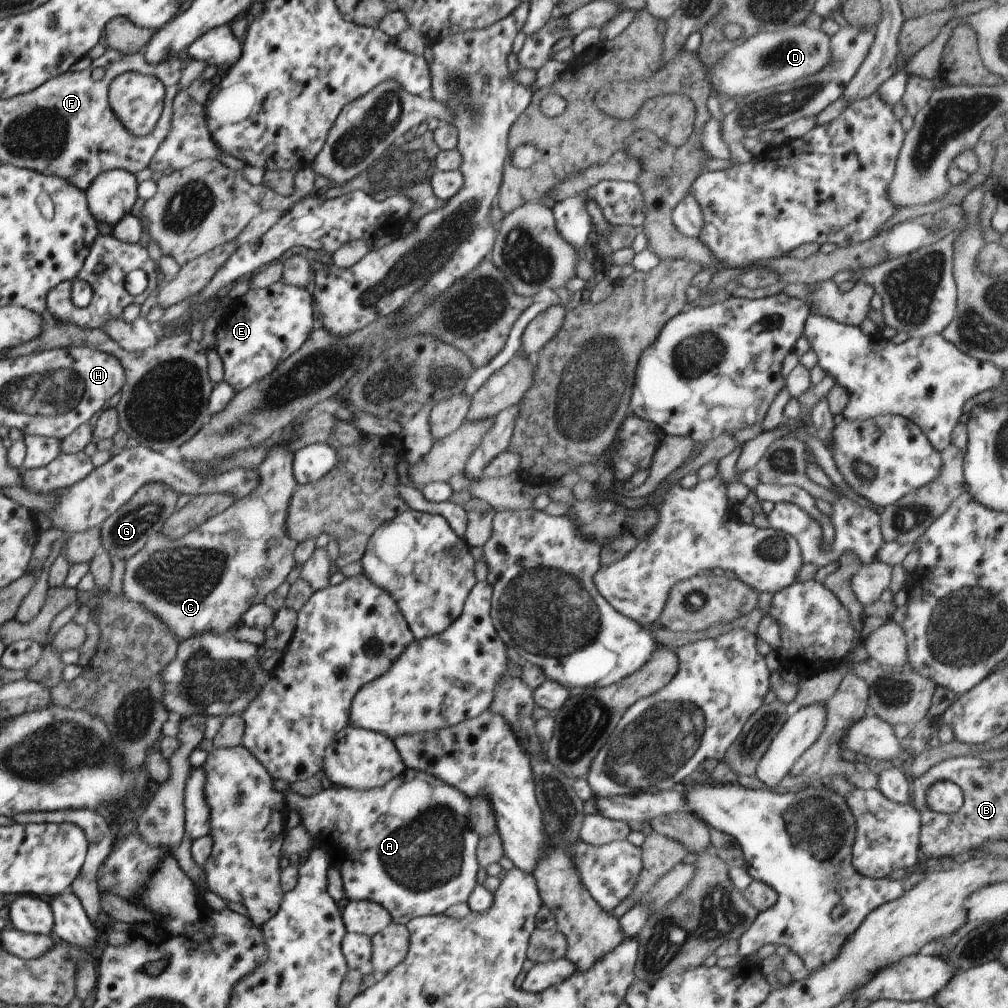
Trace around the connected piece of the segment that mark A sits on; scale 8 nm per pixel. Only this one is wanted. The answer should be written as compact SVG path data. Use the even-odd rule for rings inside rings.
M405 769L404 772L395 780L392 778L390 782L381 787L375 787L370 790L354 790L350 788L340 788L334 786L325 787L314 796L300 796L298 793L290 792L285 798L288 809L298 812L301 818L301 825L308 830L308 834L314 840L316 849L325 850L329 856L331 866L336 866L342 872L342 882L344 884L345 898L349 901L374 901L376 904L383 906L390 914L390 918L394 923L407 925L414 917L423 917L430 915L439 915L446 912L447 908L458 903L466 903L468 896L472 894L474 886L476 886L479 864L477 861L476 851L477 843L480 842L480 836L474 832L472 826L469 825L470 817L470 799L454 786L442 782L440 778L426 772L418 772L414 769Z

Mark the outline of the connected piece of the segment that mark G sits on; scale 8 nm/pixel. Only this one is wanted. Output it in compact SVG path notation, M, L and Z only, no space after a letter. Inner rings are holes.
M152 482L144 485L130 501L121 506L101 527L102 549L111 556L113 571L109 582L108 593L112 596L122 595L122 578L127 562L142 550L147 542L160 533L163 526L170 520L176 510L176 502L182 494L164 482Z

